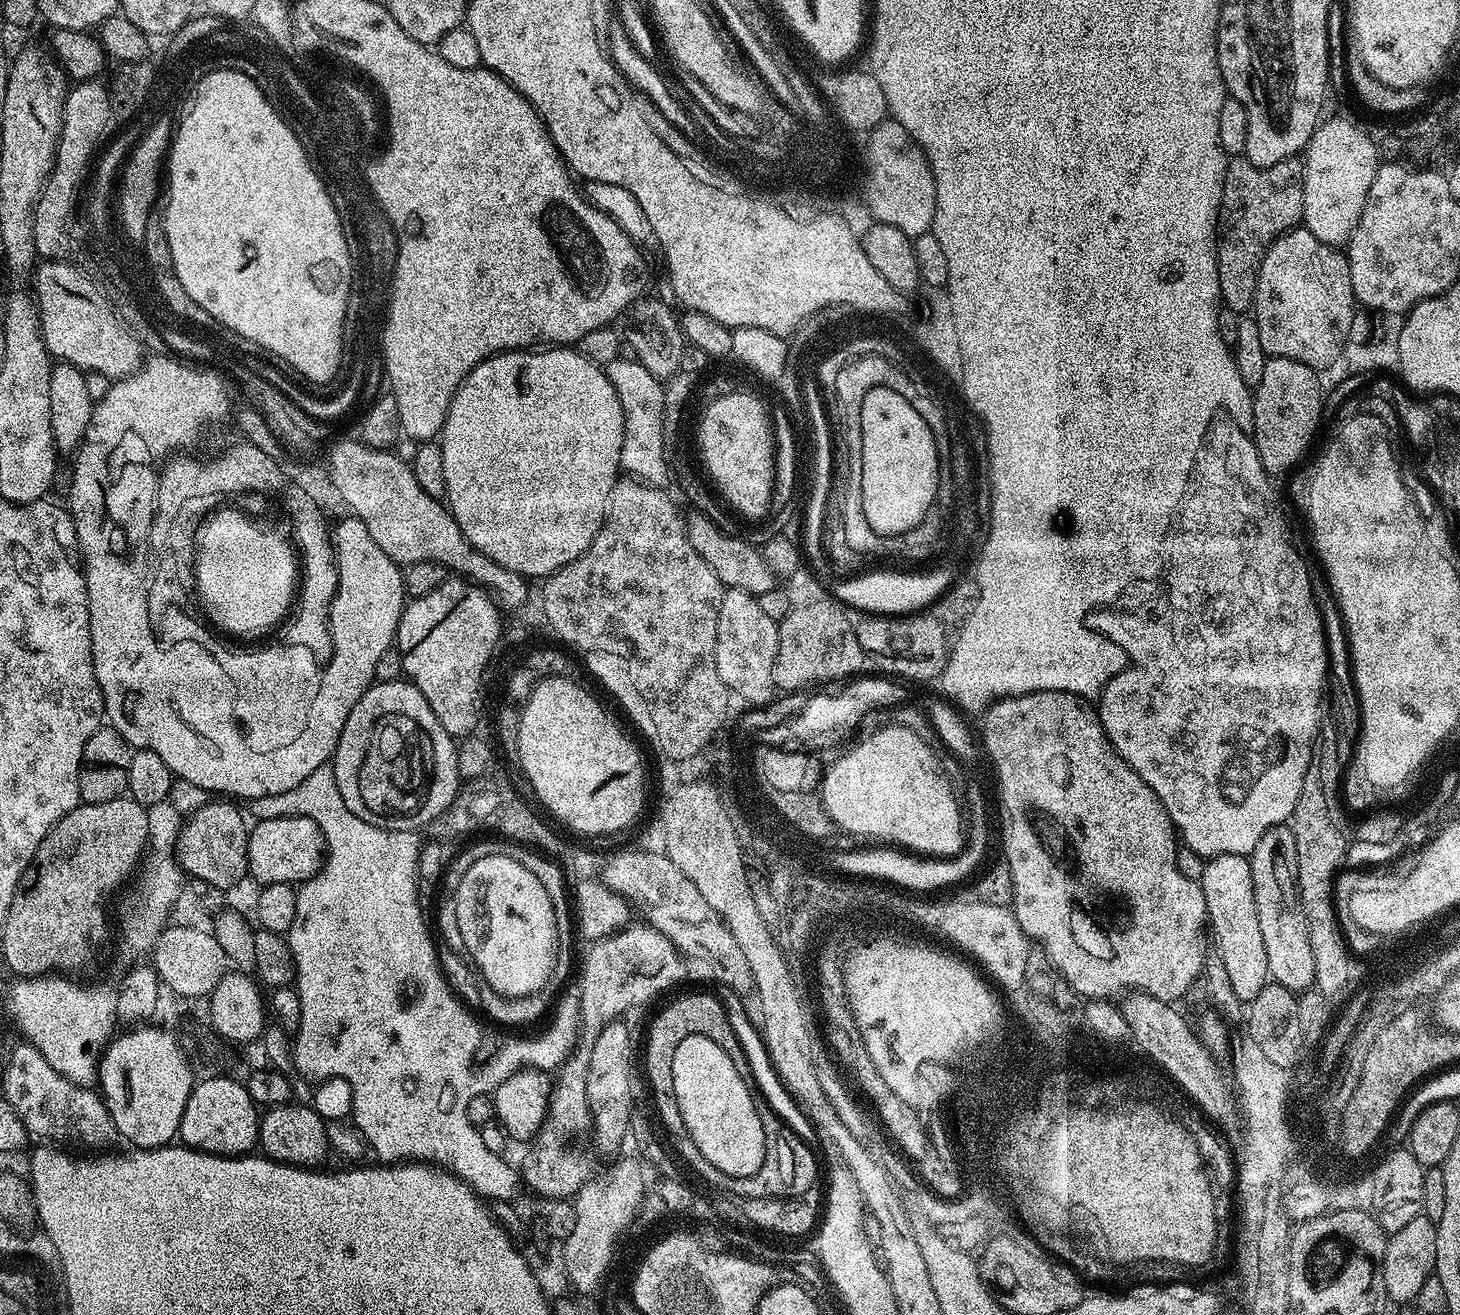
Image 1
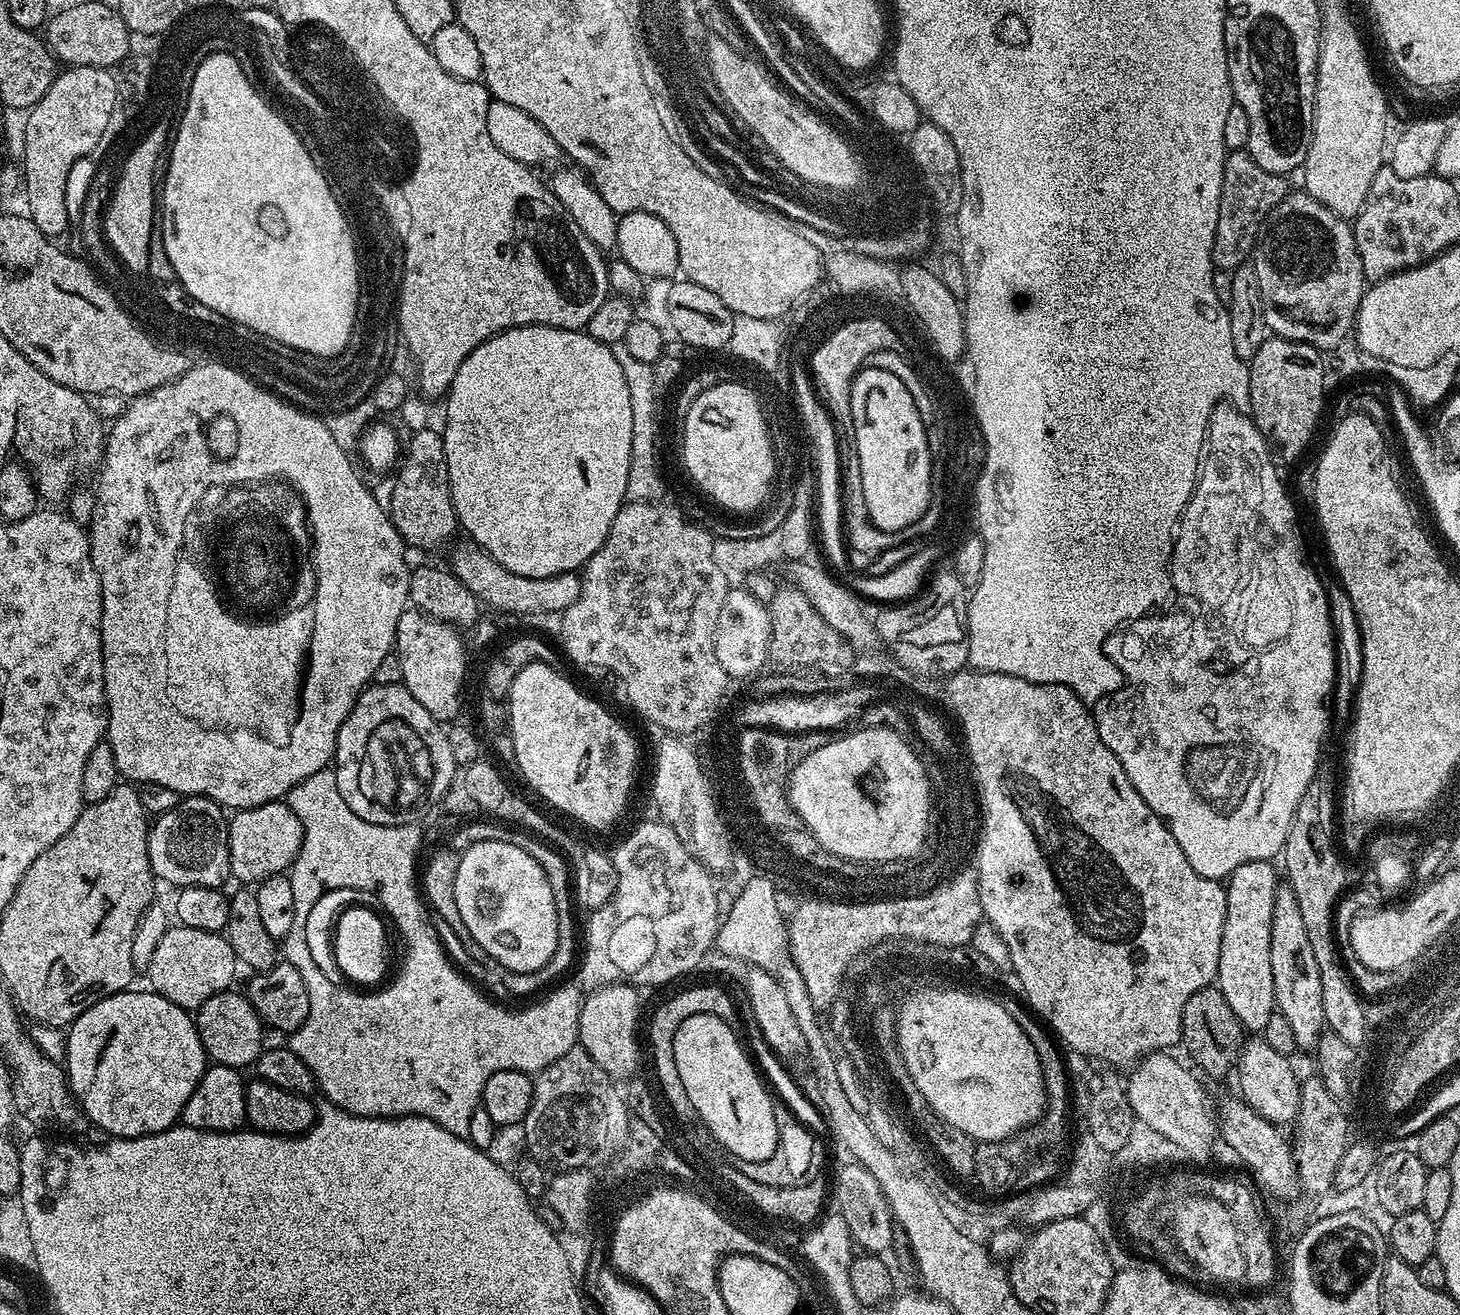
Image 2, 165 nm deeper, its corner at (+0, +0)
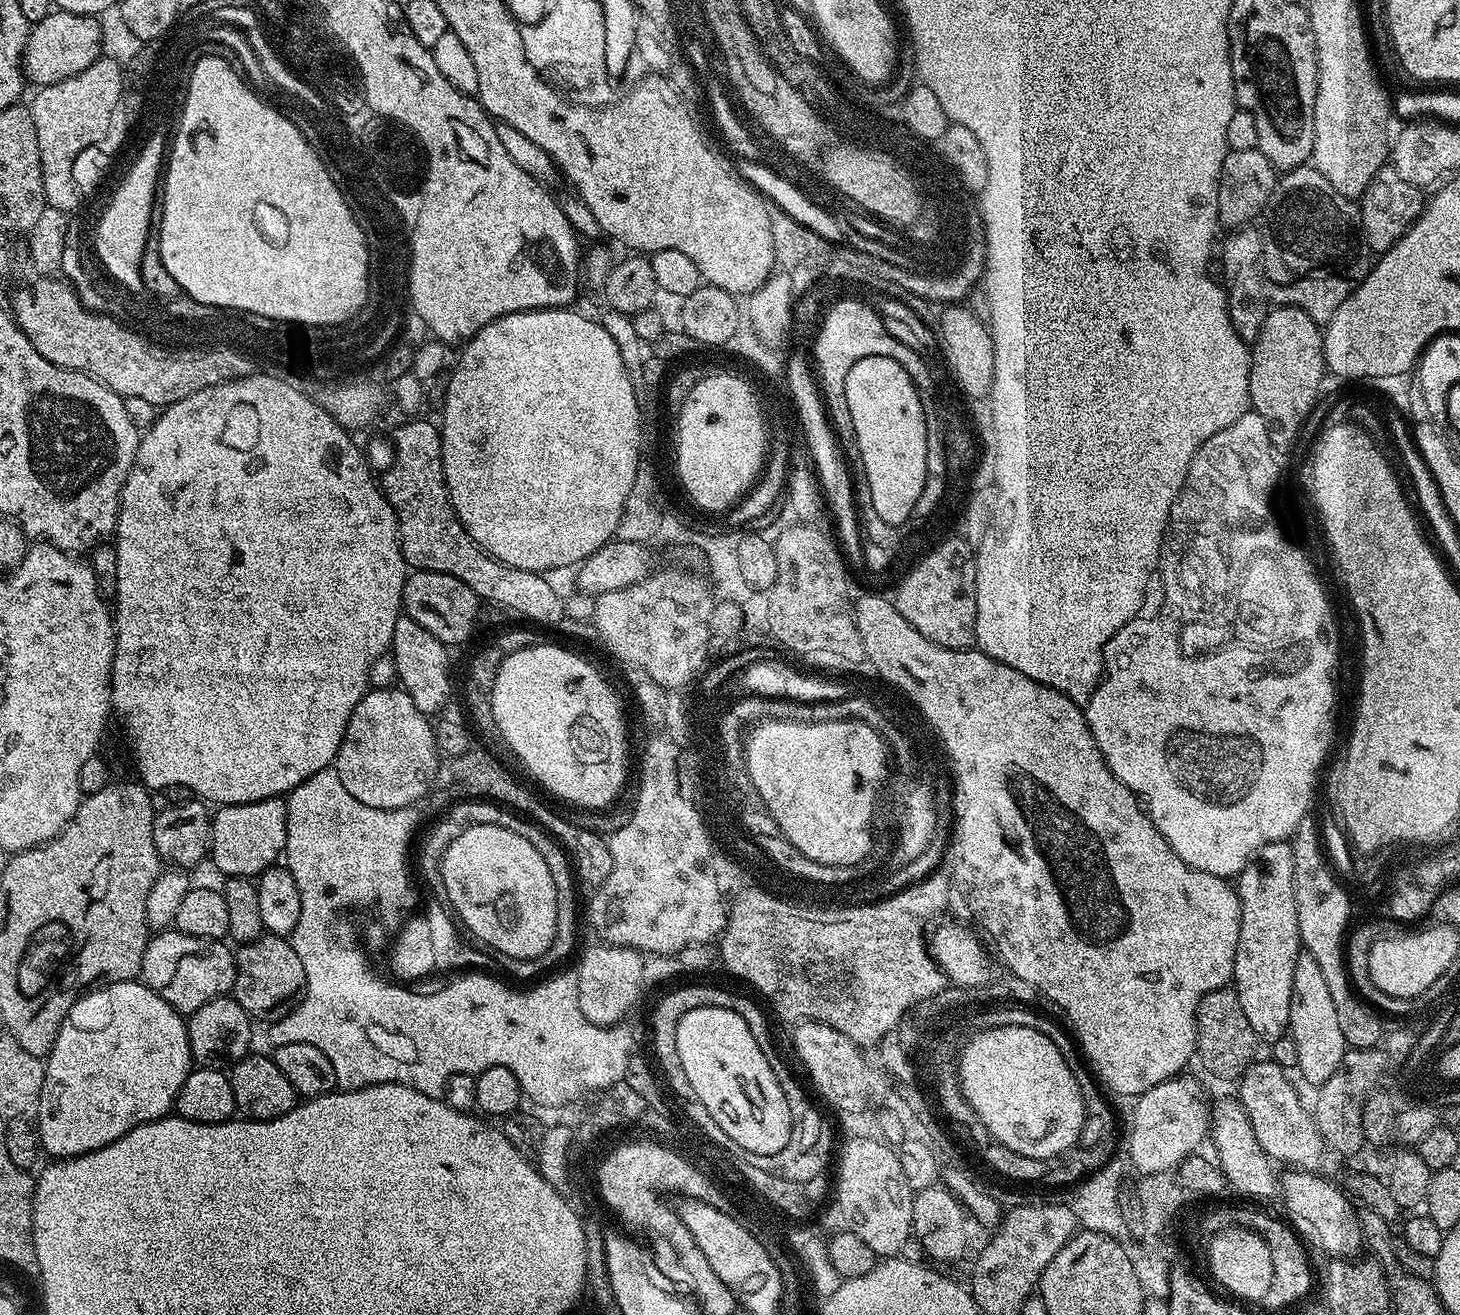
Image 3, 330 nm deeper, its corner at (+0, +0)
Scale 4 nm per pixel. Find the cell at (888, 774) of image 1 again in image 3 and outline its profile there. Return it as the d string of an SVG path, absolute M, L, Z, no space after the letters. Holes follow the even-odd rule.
M764 718L747 733L746 743L744 744L744 758L756 791L766 806L771 808L772 812L776 814L776 818L780 820L779 824L783 824L785 832L788 832L788 836L796 841L796 844L800 845L800 852L806 858L810 858L816 863L835 867L838 863L857 861L859 856L864 854L865 848L868 848L868 831L866 829L868 812L872 804L872 795L884 774L884 759L880 741L876 740L876 736L873 736L868 728L861 727L859 724L848 724L844 720L841 724L838 724L835 720L805 722L803 720L786 720L783 718Z

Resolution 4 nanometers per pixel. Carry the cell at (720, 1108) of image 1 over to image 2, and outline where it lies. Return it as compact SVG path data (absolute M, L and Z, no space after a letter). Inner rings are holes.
M694 1014L678 1026L672 1042L674 1062L682 1080L683 1096L687 1107L693 1108L708 1127L709 1134L725 1152L743 1163L762 1163L770 1159L779 1146L779 1126L775 1122L774 1096L766 1087L757 1065L746 1051L745 1045L736 1037L737 1029L714 1014Z

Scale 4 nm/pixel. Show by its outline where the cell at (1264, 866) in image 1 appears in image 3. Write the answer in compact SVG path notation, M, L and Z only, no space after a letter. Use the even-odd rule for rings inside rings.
M1301 951L1294 966L1294 986L1288 1032L1297 1044L1296 1068L1308 1084L1323 1086L1326 1078L1334 1074L1338 1062L1342 1062L1346 1051L1342 1026L1338 1026L1338 1013L1334 1011L1334 998L1330 998L1330 984L1322 974L1322 966L1309 952Z

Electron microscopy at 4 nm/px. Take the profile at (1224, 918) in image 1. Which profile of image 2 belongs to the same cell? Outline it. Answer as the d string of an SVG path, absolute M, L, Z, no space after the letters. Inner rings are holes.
M1270 860L1246 862L1238 866L1238 870L1234 870L1226 880L1226 922L1222 926L1222 950L1218 954L1215 983L1241 1029L1248 1031L1249 1028L1248 1032L1252 1034L1263 1033L1268 1020L1277 1011L1274 973L1270 971L1270 922L1274 918L1274 898L1278 887L1276 872L1272 867L1274 864Z

